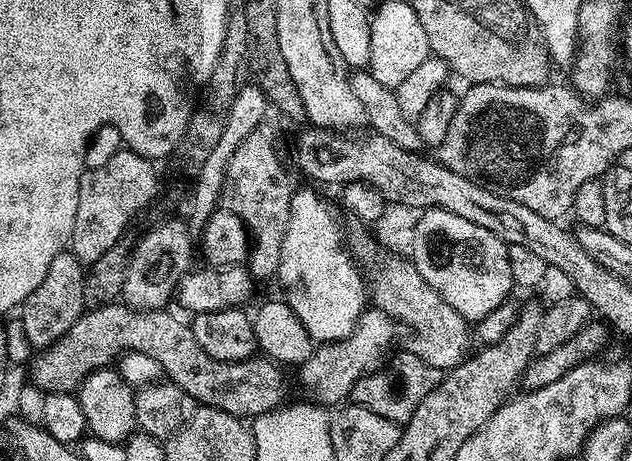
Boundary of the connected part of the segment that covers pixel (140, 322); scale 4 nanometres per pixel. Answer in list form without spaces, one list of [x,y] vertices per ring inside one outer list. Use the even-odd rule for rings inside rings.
[[[123,302],[89,307],[80,315],[78,322],[74,322],[74,326],[70,326],[70,330],[66,330],[66,334],[62,338],[58,338],[58,342],[54,342],[49,348],[37,351],[30,360],[30,369],[32,368],[31,387],[38,388],[45,394],[50,392],[75,393],[81,382],[91,372],[97,372],[100,368],[115,365],[125,352],[137,352],[154,358],[154,362],[158,362],[161,373],[171,383],[176,384],[182,390],[186,390],[186,394],[190,394],[190,398],[194,398],[199,404],[214,406],[231,416],[255,418],[272,412],[285,403],[285,369],[280,364],[268,358],[253,358],[251,360],[210,358],[210,354],[206,354],[206,350],[202,350],[202,346],[198,346],[191,327],[185,321],[183,324],[178,317],[171,316],[168,310],[143,312],[137,308],[130,308]]]

